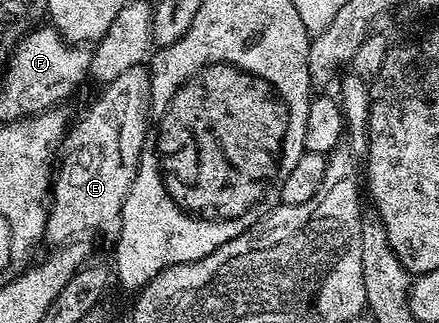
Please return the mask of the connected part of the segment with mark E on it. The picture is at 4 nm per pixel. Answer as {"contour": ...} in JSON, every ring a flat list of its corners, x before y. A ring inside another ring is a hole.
{"contour":[[141,65,126,69,112,83,103,88,104,91,92,103,92,108,71,124,70,130,64,136,62,150,58,155,58,166,50,184,50,202,48,208,48,223,44,226,47,242,52,245,63,245,79,240,87,231,100,227,117,218,130,193,130,185,136,176,138,161,142,153,144,138,148,132,148,102,150,101,149,68]]}

